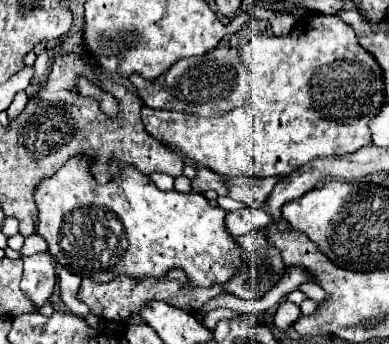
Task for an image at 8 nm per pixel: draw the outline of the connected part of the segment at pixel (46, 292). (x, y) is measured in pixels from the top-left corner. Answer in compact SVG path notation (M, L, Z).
M48 251L30 255L24 259L24 275L20 289L26 293L26 297L34 303L36 309L40 309L54 291L54 257Z

